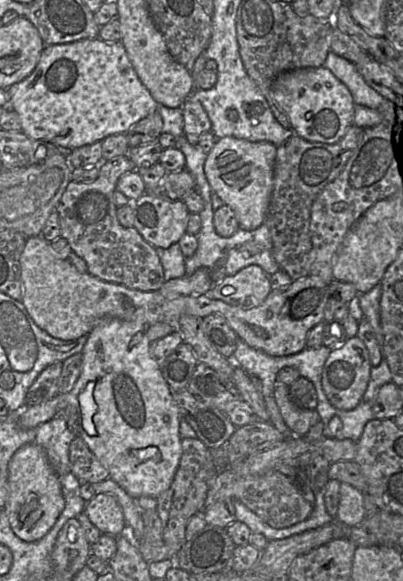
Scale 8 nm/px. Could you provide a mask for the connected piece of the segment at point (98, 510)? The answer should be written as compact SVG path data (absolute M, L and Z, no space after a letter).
M96 494L86 502L85 514L101 534L121 536L126 524L117 500L108 494Z

